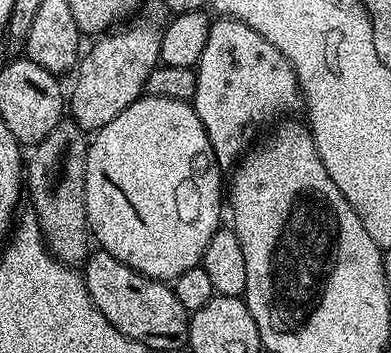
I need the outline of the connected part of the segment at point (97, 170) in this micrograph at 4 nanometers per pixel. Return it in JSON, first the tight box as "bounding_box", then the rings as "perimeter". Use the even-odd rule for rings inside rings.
{"bounding_box":[84,95,222,283],"perimeter":[[[141,95],[134,103],[130,103],[130,107],[126,107],[126,111],[122,111],[122,115],[114,115],[114,119],[110,119],[110,123],[106,123],[106,127],[95,130],[94,136],[88,143],[84,206],[88,216],[88,227],[95,244],[97,241],[100,244],[97,246],[103,252],[114,255],[116,261],[129,265],[132,270],[140,274],[141,278],[165,283],[175,281],[178,275],[182,275],[182,271],[190,271],[190,267],[203,262],[206,243],[210,243],[216,230],[221,228],[220,173],[222,173],[222,166],[216,161],[214,147],[210,147],[210,135],[206,135],[206,127],[202,127],[202,119],[198,119],[196,109],[192,104],[178,99]]]}

